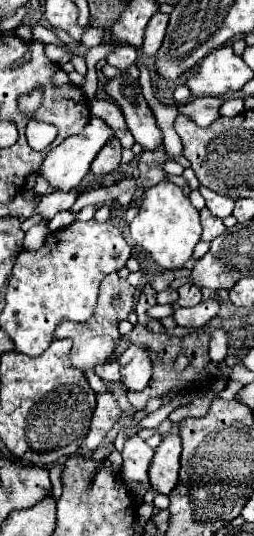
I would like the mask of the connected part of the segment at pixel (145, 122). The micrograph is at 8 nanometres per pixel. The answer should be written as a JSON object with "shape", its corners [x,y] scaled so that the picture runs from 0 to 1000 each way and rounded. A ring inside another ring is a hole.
{"shape":[[[469,138],[421,149],[406,157],[406,168],[453,194],[469,194],[500,235],[516,235],[531,265],[547,265],[571,280],[618,280],[642,265],[642,250],[618,239],[610,216],[555,175],[547,153],[508,138]]]}

